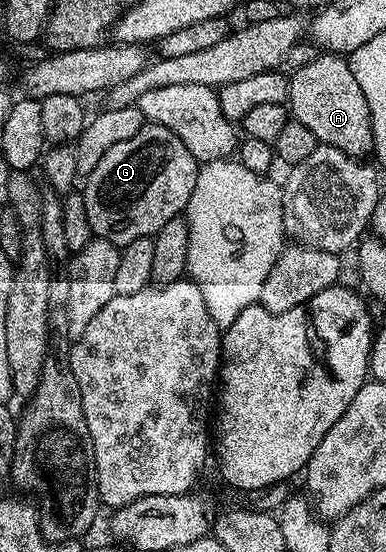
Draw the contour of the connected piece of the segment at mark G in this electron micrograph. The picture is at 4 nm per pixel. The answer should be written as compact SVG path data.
M146 122L139 133L135 133L135 137L127 137L127 141L111 145L111 149L103 153L99 165L95 165L95 169L87 177L86 183L89 184L83 188L83 194L87 205L87 221L91 221L94 236L122 248L136 239L156 235L159 229L170 226L176 220L173 219L176 215L178 218L184 212L195 189L198 170L199 160L171 129L158 123Z

